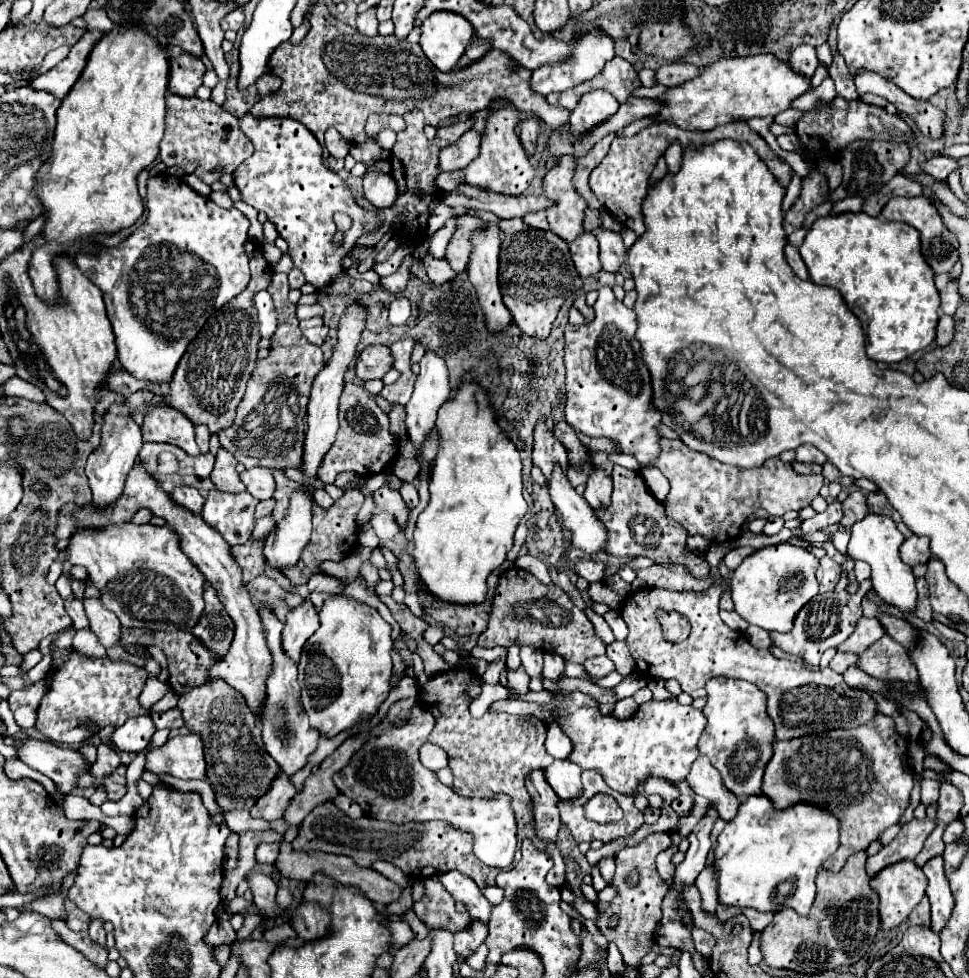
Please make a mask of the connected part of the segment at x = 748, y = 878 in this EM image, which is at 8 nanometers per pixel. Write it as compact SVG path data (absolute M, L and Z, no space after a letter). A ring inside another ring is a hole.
M766 794L748 796L736 814L734 820L726 824L722 834L718 836L714 866L718 868L718 900L722 904L734 906L752 906L756 910L778 912L782 908L794 908L798 914L806 916L816 898L816 874L822 868L822 862L830 858L840 846L840 828L838 818L824 810L822 806L810 802L796 802L790 808L778 810ZM790 884L790 892L778 896L778 886Z

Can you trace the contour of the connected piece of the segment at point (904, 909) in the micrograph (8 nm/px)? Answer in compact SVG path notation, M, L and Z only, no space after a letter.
M900 860L882 868L872 886L880 894L880 920L882 928L894 928L908 918L912 908L924 898L928 880L918 864L912 860Z

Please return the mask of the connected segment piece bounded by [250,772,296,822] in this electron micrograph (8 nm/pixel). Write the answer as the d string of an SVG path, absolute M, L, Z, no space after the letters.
M282 774L276 776L276 782L270 784L268 792L264 796L260 796L260 800L252 806L250 814L254 818L262 818L262 820L278 820L282 818L282 810L288 806L290 798L296 794L296 786L292 784L292 778Z

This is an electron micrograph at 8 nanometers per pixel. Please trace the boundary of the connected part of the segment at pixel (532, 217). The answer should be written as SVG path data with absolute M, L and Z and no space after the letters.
M532 212L532 214L526 214L526 216L524 216L524 222L528 222L528 224L534 226L534 228L548 230L548 220L546 220L546 214L544 214L544 212Z

